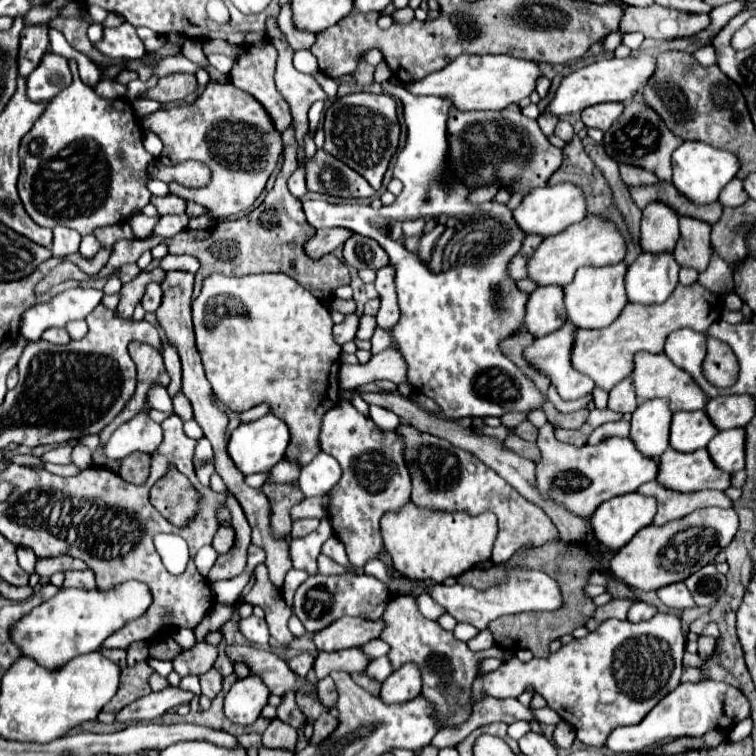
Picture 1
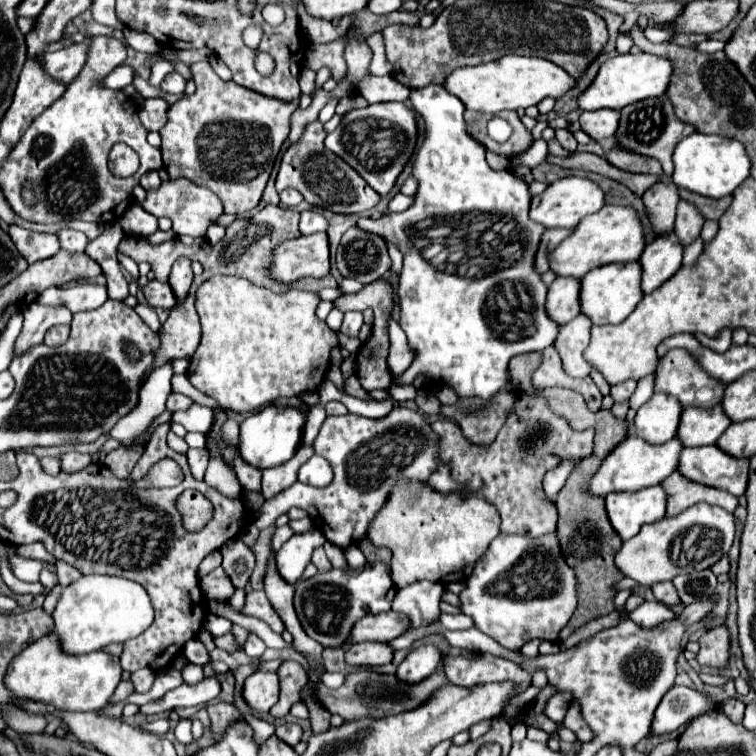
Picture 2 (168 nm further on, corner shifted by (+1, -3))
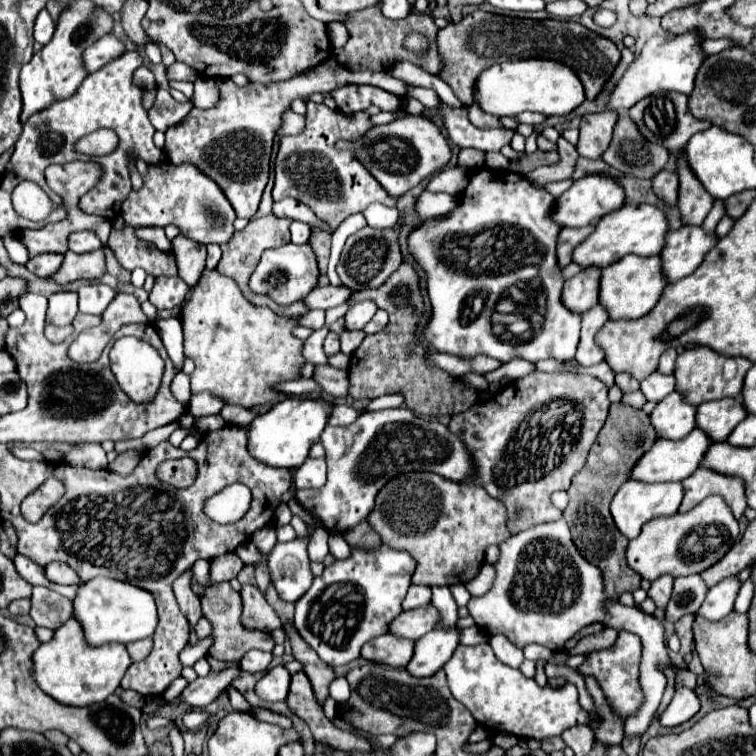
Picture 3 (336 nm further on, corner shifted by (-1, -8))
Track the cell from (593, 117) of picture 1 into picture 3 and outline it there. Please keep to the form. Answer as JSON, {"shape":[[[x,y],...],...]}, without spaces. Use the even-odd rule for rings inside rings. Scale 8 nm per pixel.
{"shape":[[[612,110],[598,114],[584,114],[580,122],[578,154],[586,158],[600,158],[612,140],[612,130],[618,122],[618,114]]]}

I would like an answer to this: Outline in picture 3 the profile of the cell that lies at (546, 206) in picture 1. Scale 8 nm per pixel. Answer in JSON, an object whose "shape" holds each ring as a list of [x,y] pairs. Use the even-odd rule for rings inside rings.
{"shape":[[[584,176],[580,180],[576,180],[554,204],[552,210],[552,220],[556,220],[556,224],[560,224],[562,228],[582,228],[588,226],[596,220],[600,220],[602,216],[618,210],[624,204],[624,190],[616,184],[614,178],[606,178],[606,176]]]}

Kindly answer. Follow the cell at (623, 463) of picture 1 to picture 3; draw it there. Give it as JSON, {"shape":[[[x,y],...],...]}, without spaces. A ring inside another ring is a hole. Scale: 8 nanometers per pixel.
{"shape":[[[698,428],[680,440],[656,440],[656,444],[652,444],[652,448],[634,464],[634,468],[630,472],[630,480],[652,482],[652,484],[656,484],[656,482],[680,482],[698,468],[704,452],[708,450],[710,444],[712,442]]]}

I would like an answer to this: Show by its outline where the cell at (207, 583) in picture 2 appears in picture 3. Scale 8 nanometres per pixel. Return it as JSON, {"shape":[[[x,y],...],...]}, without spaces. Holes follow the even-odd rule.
{"shape":[[[230,582],[214,584],[210,592],[204,592],[204,596],[202,596],[202,614],[214,626],[214,630],[212,630],[214,644],[208,650],[214,658],[224,660],[224,662],[238,662],[252,648],[258,648],[258,650],[264,650],[264,652],[272,652],[272,648],[274,648],[272,636],[264,634],[264,632],[258,632],[258,630],[242,628],[240,612],[242,612],[242,600],[240,600],[240,594],[230,586]]]}

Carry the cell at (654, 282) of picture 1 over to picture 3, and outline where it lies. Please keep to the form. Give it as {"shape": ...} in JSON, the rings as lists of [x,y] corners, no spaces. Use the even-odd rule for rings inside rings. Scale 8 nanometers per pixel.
{"shape":[[[680,228],[668,232],[666,244],[660,252],[664,278],[672,284],[688,274],[692,274],[706,252],[716,244],[716,234],[706,234],[702,228]]]}

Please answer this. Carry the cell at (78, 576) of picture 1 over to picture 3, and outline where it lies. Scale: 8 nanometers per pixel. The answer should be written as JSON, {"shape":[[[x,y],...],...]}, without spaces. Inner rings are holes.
{"shape":[[[64,562],[48,564],[46,566],[46,576],[48,576],[48,580],[52,580],[56,584],[80,584],[80,578],[76,576],[76,572]]]}

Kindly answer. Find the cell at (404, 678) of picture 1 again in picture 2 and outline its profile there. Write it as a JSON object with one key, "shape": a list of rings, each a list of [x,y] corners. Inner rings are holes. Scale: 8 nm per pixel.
{"shape":[[[420,645],[412,649],[404,661],[398,665],[398,679],[404,683],[418,683],[426,679],[426,675],[434,673],[442,661],[442,653],[434,645]]]}

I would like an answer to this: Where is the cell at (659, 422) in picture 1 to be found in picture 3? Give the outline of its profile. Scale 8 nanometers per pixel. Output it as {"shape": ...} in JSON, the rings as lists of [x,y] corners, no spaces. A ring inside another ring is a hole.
{"shape":[[[672,392],[656,404],[656,408],[650,414],[650,420],[656,428],[658,438],[680,440],[696,428],[694,414],[696,408],[692,404],[682,402],[678,392]]]}

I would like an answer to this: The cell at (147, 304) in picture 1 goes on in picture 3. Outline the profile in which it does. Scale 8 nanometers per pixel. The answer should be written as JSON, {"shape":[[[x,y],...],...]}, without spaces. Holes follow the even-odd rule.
{"shape":[[[158,276],[150,292],[150,302],[158,310],[176,308],[184,300],[186,292],[188,292],[188,286],[178,276]]]}

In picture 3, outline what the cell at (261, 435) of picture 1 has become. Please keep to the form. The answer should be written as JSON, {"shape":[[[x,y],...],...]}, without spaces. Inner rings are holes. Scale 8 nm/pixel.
{"shape":[[[292,396],[274,404],[268,412],[254,418],[248,428],[248,452],[262,464],[276,468],[298,468],[314,442],[318,442],[330,414],[330,404],[324,400]]]}

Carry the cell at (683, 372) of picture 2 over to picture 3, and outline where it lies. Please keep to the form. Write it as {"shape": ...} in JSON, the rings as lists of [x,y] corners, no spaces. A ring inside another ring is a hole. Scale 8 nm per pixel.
{"shape":[[[696,346],[696,348],[688,348],[682,354],[678,354],[676,358],[676,368],[674,368],[674,378],[676,378],[676,392],[680,392],[684,396],[684,402],[692,404],[692,406],[700,406],[702,402],[710,402],[710,400],[720,400],[720,398],[736,398],[742,390],[742,382],[744,382],[744,374],[748,372],[748,368],[754,364],[752,360],[744,360],[742,356],[736,358],[736,376],[730,380],[724,380],[724,364],[726,364],[726,356],[716,354],[714,350],[710,350],[708,346]]]}

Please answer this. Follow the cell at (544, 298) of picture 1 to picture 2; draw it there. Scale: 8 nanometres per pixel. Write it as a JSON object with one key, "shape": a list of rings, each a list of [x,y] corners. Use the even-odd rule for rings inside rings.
{"shape":[[[558,277],[548,287],[546,311],[560,325],[574,319],[580,313],[580,279],[576,277]]]}

